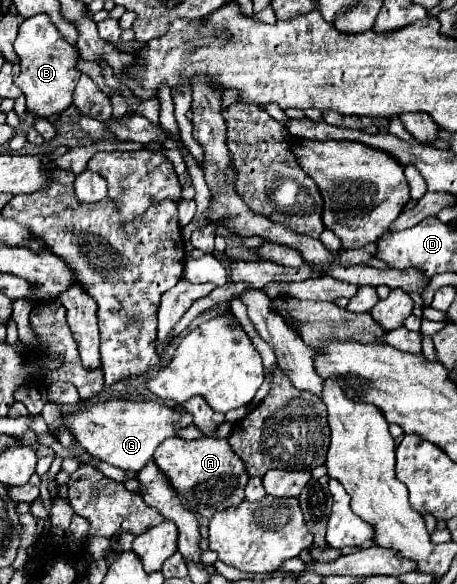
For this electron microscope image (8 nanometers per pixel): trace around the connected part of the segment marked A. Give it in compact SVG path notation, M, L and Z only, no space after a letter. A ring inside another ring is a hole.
M172 437L156 449L154 463L170 479L172 487L182 499L182 505L196 515L210 519L214 513L244 501L244 487L250 477L246 473L244 461L230 449L228 439L202 437L186 441L182 437Z

